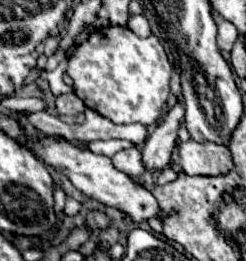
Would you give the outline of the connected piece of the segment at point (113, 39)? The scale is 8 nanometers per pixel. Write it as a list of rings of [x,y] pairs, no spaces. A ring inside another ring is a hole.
[[[104,26],[92,32],[68,58],[66,72],[74,80],[76,96],[114,124],[156,124],[170,98],[172,66],[162,44],[156,36],[138,38],[122,26]]]

